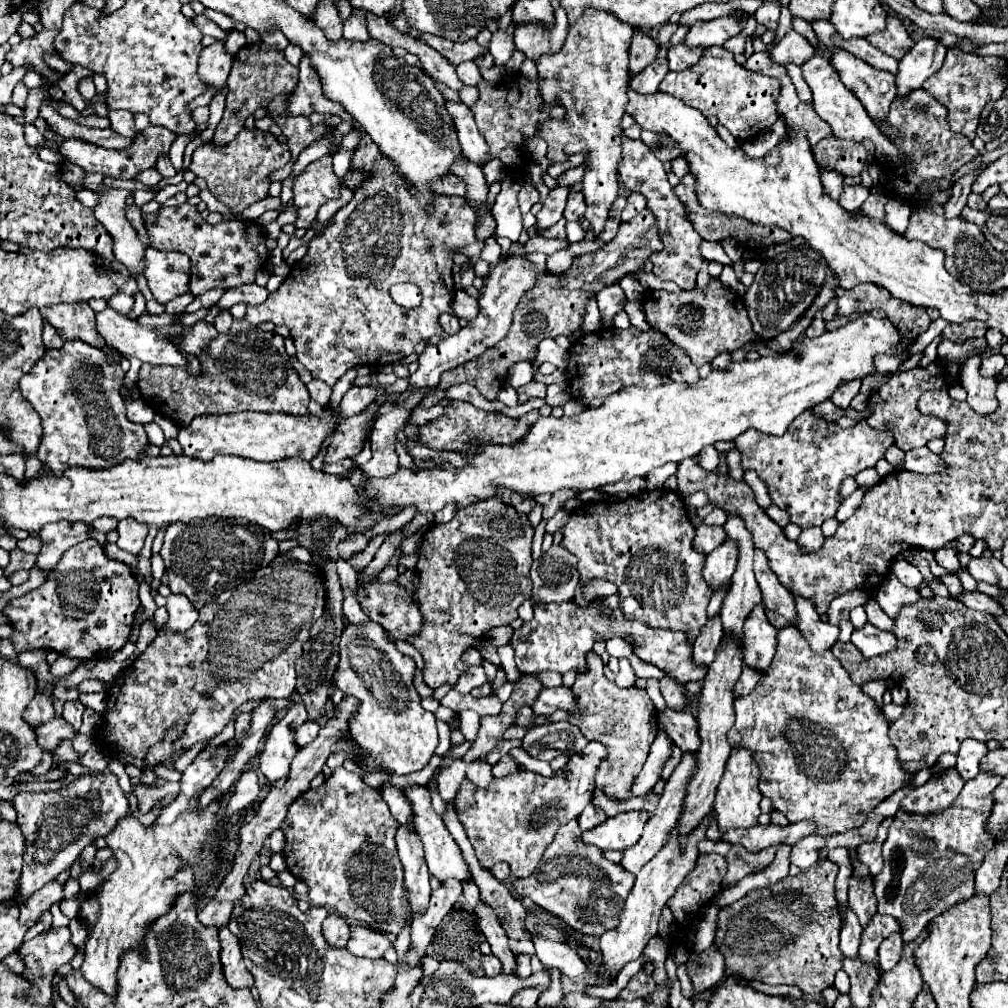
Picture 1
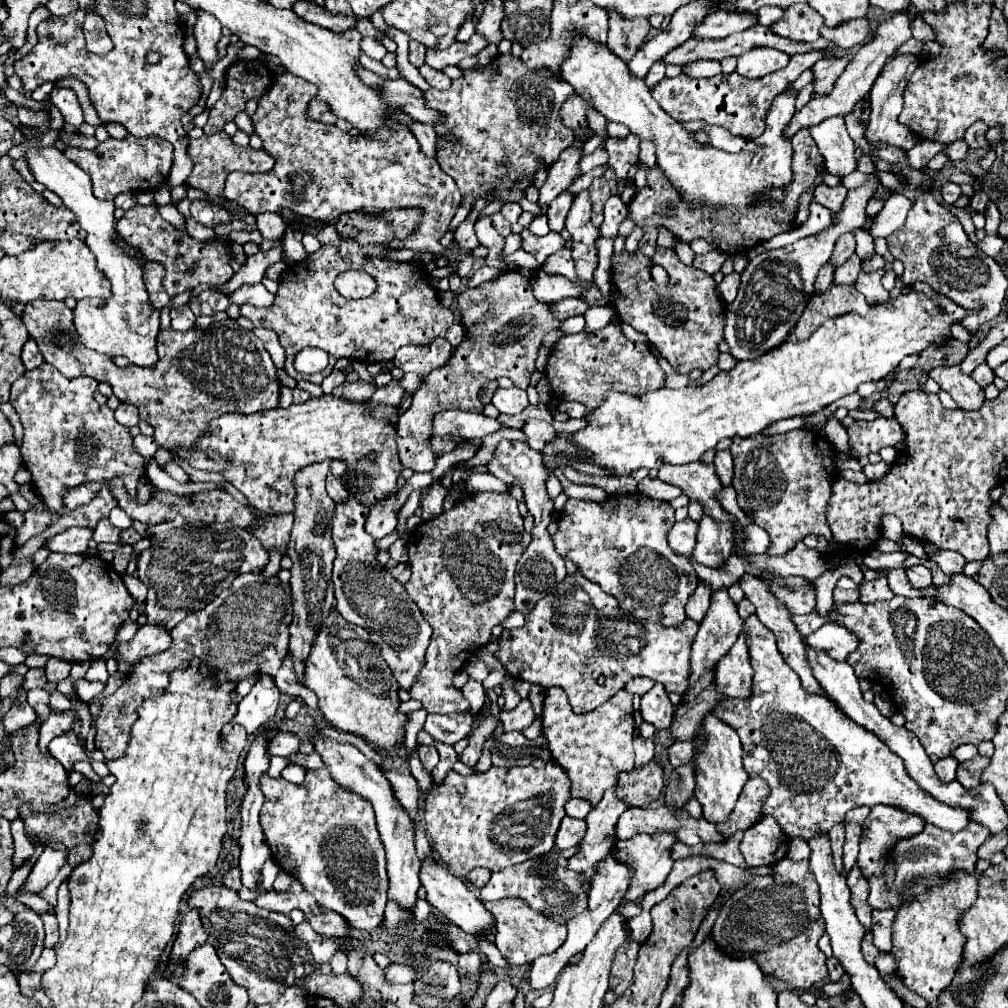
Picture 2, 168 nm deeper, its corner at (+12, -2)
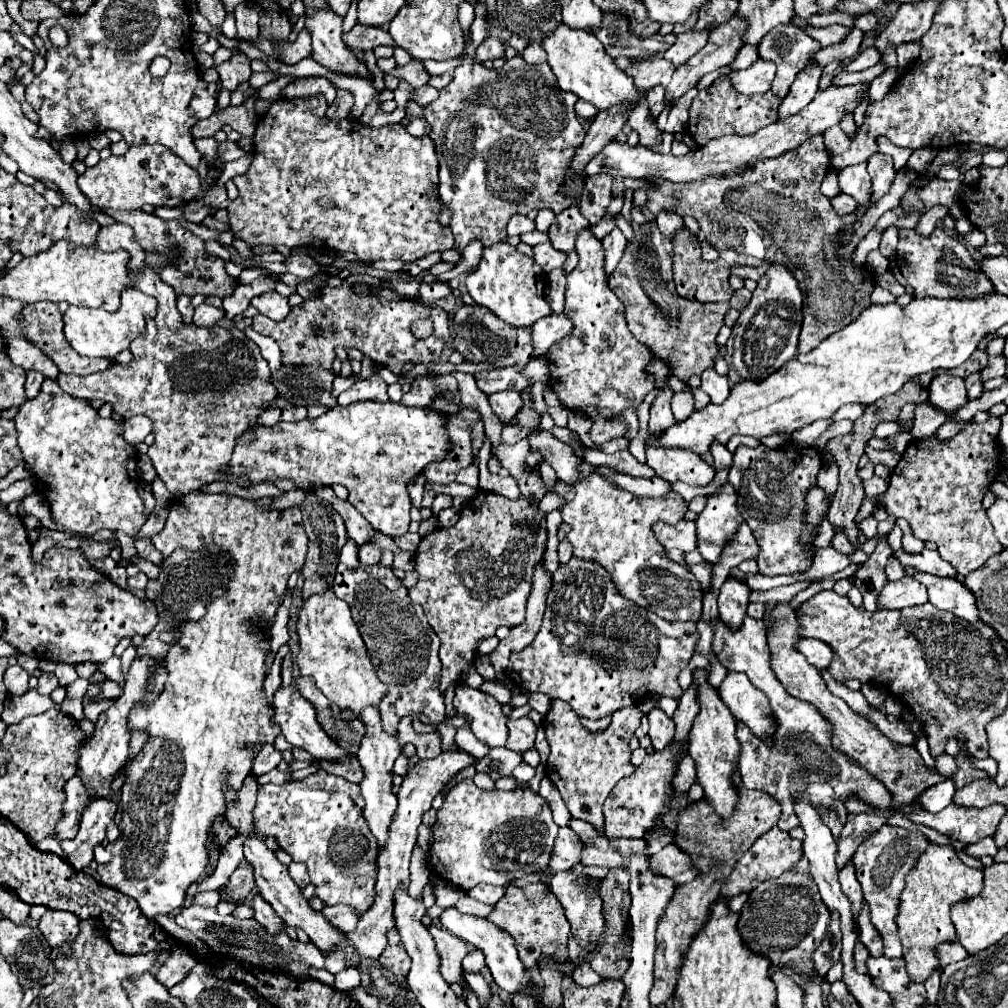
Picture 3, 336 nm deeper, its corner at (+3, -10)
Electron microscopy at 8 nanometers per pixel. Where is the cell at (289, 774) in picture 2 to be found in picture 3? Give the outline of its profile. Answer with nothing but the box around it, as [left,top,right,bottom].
[260,769,290,785]

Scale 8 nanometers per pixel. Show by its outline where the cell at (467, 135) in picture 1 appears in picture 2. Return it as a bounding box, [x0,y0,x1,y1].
[359,67,443,125]

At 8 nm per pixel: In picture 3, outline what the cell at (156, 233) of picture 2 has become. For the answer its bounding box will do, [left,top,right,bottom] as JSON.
[102,209,234,297]

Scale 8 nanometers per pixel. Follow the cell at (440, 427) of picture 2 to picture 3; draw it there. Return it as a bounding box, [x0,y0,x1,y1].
[528,431,582,483]

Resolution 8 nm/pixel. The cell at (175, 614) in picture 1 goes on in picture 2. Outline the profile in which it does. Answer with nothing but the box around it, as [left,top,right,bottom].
[117,623,171,671]

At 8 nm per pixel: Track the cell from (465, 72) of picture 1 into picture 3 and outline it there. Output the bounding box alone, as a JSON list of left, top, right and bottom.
[410,85,438,107]

